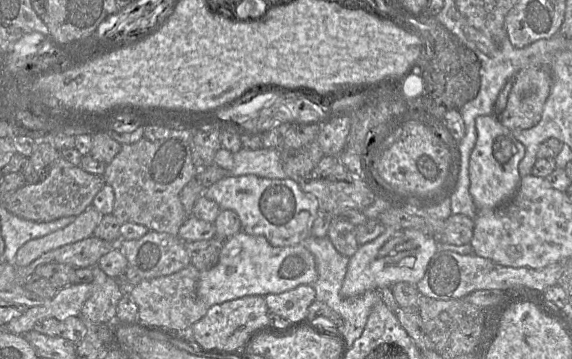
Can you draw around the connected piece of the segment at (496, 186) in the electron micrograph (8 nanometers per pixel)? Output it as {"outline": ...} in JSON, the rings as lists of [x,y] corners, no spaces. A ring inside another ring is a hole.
{"outline":[[[495,115],[478,116],[475,125],[477,140],[470,156],[469,177],[470,194],[478,213],[480,209],[495,209],[514,196],[521,181],[519,163],[526,148]]]}

